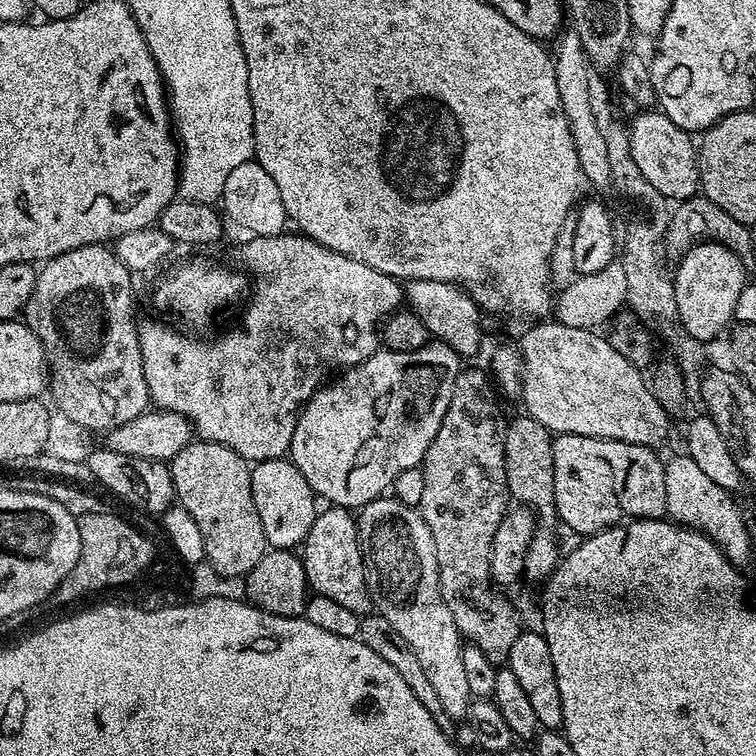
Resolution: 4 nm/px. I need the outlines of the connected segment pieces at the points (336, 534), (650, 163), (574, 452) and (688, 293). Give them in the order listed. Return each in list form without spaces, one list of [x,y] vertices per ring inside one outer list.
[[[328,506],[325,509],[325,512],[323,509],[317,515],[302,545],[304,573],[309,589],[317,596],[325,596],[341,603],[346,606],[346,610],[354,610],[359,617],[367,616],[373,611],[374,601],[372,591],[368,589],[368,579],[364,576],[364,563],[356,533],[356,516],[346,508]]]
[[[640,110],[632,120],[632,128],[627,129],[628,145],[642,178],[662,194],[665,201],[679,202],[688,200],[700,192],[700,166],[698,148],[693,137],[684,132],[666,114],[659,110]]]
[[[566,434],[557,435],[552,441],[554,446],[554,498],[556,499],[556,513],[560,516],[561,525],[572,532],[577,532],[577,537],[593,536],[595,532],[601,532],[607,528],[613,528],[615,524],[622,524],[631,519],[634,520],[662,520],[668,516],[666,502],[666,485],[664,479],[665,461],[655,456],[653,449],[646,444],[631,444],[621,440],[607,440],[606,438],[590,438],[589,436],[575,436]]]
[[[699,244],[679,257],[680,265],[674,271],[674,298],[678,306],[677,319],[693,335],[694,339],[709,342],[734,320],[734,305],[746,283],[743,262],[726,246]]]

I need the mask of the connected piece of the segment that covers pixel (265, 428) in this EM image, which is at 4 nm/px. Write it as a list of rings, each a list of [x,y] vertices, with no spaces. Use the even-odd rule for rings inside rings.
[[[303,234],[288,236],[255,236],[248,238],[241,250],[240,256],[248,267],[250,275],[256,279],[256,289],[248,300],[248,309],[244,312],[244,328],[232,328],[229,332],[221,334],[217,340],[195,340],[160,320],[141,319],[138,324],[138,335],[140,337],[140,353],[142,354],[142,366],[148,383],[148,399],[157,409],[166,412],[177,412],[185,417],[192,425],[195,435],[201,440],[218,442],[222,446],[230,446],[234,454],[238,454],[249,462],[261,460],[278,460],[289,455],[294,438],[294,426],[296,419],[300,417],[300,409],[308,403],[308,400],[333,374],[341,370],[353,368],[354,365],[362,363],[366,358],[375,354],[382,344],[382,325],[397,311],[399,304],[405,303],[404,288],[401,281],[393,276],[382,274],[362,262],[354,262],[354,258],[346,258]]]

